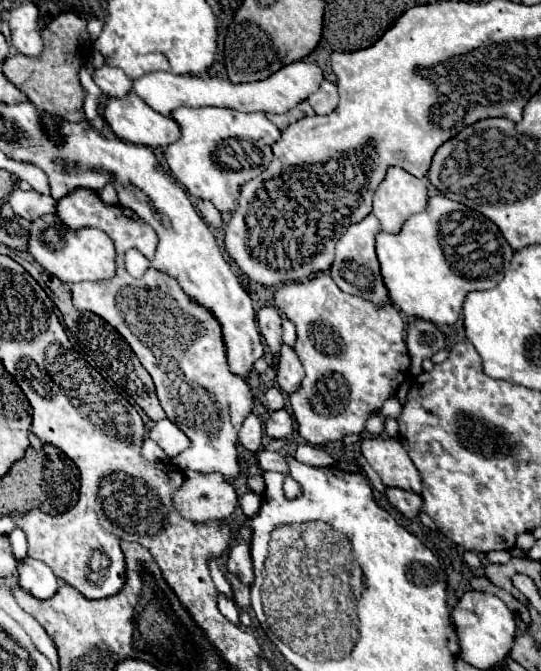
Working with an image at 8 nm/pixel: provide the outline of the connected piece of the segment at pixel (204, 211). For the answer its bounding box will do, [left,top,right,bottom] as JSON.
[195,199,221,227]

